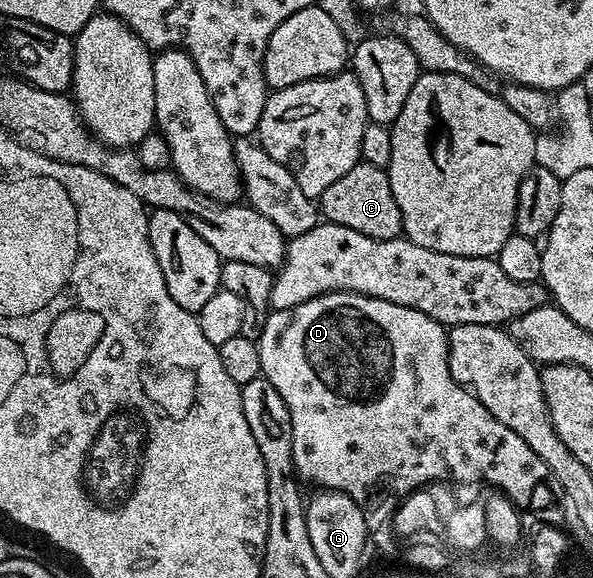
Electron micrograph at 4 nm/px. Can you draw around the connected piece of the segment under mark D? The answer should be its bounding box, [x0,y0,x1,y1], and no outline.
[257,292,567,526]

